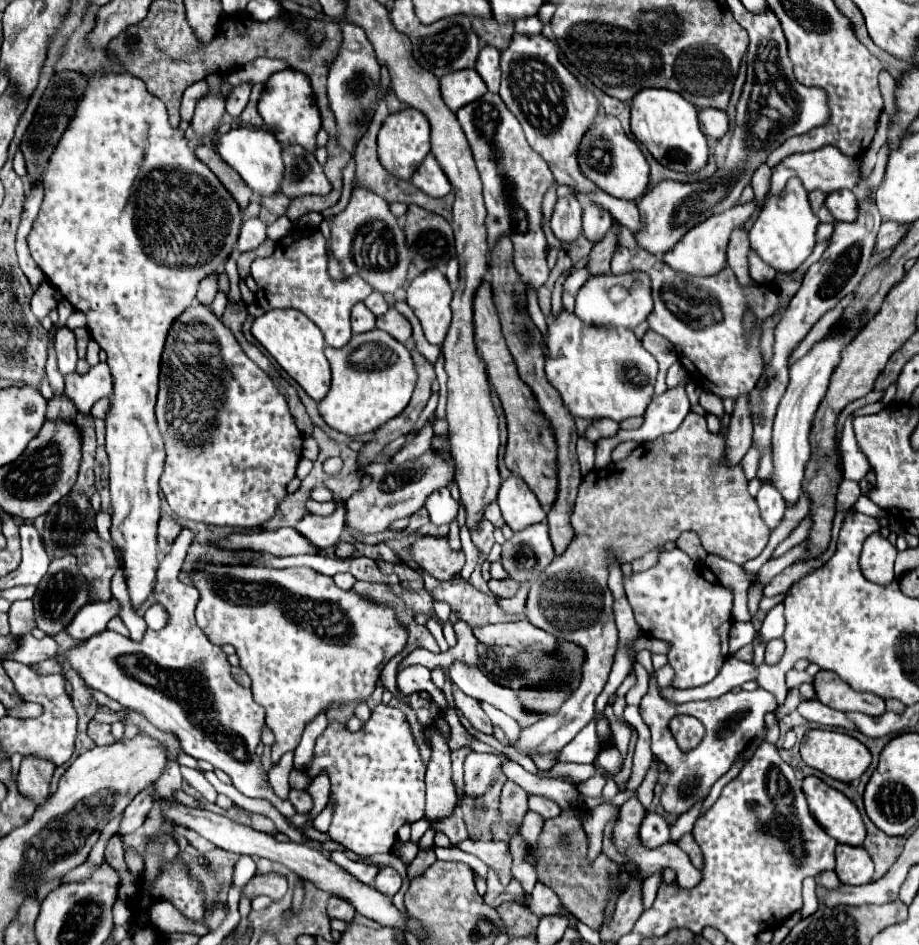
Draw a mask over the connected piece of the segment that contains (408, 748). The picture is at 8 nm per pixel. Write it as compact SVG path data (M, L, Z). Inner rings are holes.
M380 703L372 711L370 721L354 733L344 723L330 721L326 731L316 739L314 757L312 757L312 763L306 769L306 773L314 779L322 773L322 769L330 777L330 797L334 803L328 837L348 849L354 849L354 853L358 853L358 855L390 853L392 845L396 841L398 829L404 823L414 823L424 817L424 793L426 793L424 771L426 771L426 765L414 743L414 735L410 731L408 719L400 709Z

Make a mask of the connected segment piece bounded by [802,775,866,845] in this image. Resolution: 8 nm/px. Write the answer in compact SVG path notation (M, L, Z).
M814 775L802 781L802 791L808 799L810 813L830 837L846 845L864 843L866 827L862 823L860 811L846 795L832 789Z

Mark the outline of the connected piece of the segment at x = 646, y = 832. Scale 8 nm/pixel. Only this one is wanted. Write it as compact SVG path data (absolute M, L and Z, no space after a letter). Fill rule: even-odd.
M650 813L640 827L640 839L642 843L646 843L646 847L660 847L662 843L666 843L670 837L670 825L666 823L664 817Z

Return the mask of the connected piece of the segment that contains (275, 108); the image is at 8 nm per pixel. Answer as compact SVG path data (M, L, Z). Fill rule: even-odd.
M286 69L286 71L278 71L278 73L270 75L268 81L264 83L264 91L258 101L258 113L262 115L264 123L270 129L274 129L278 141L298 143L306 151L316 149L316 133L322 127L320 111L318 111L318 105L314 103L310 79L306 79L306 75L302 75L300 71Z

